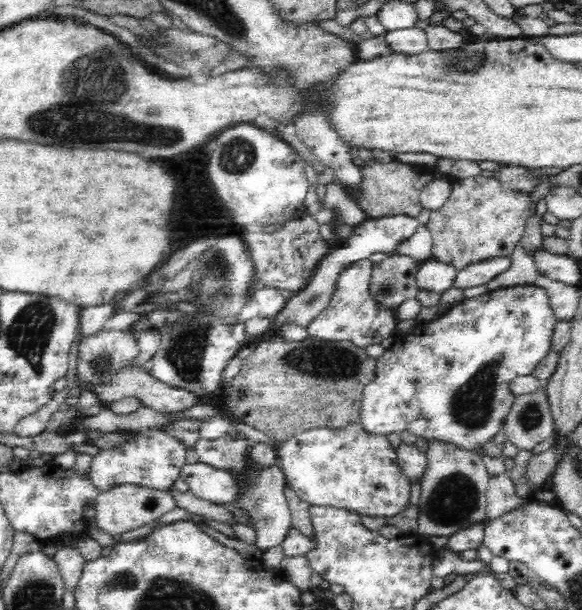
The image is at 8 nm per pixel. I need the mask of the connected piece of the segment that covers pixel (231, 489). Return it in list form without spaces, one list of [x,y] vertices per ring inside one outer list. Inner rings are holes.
[[[201,462],[185,464],[179,479],[187,481],[188,491],[195,494],[195,497],[222,506],[234,504],[239,493],[235,475],[213,469]]]

